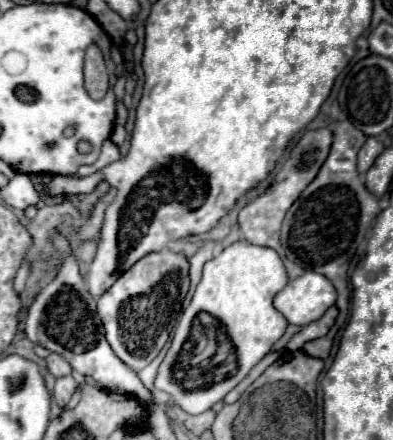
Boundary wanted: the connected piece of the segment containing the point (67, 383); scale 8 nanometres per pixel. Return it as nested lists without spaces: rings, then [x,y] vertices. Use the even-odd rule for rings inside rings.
[[[69,375],[69,377],[61,377],[61,379],[57,379],[53,397],[55,397],[55,403],[57,403],[61,409],[67,407],[71,395],[75,393],[75,387],[77,387],[77,381],[75,381],[71,375]]]

